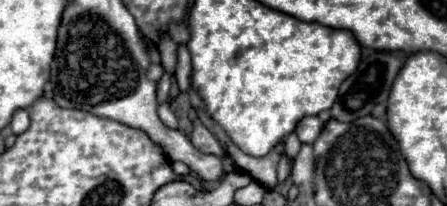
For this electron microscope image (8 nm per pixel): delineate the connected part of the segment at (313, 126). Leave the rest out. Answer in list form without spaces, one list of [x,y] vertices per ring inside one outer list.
[[[306,116],[306,118],[302,118],[302,120],[298,122],[298,126],[296,126],[294,132],[296,132],[296,136],[298,136],[300,142],[312,144],[312,142],[318,138],[320,130],[322,130],[320,118],[318,118],[318,116]]]

